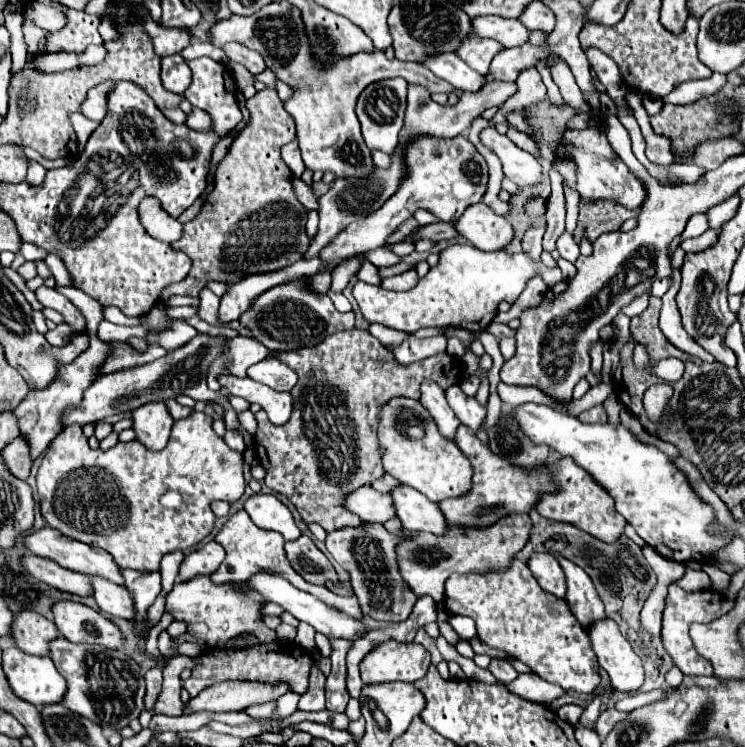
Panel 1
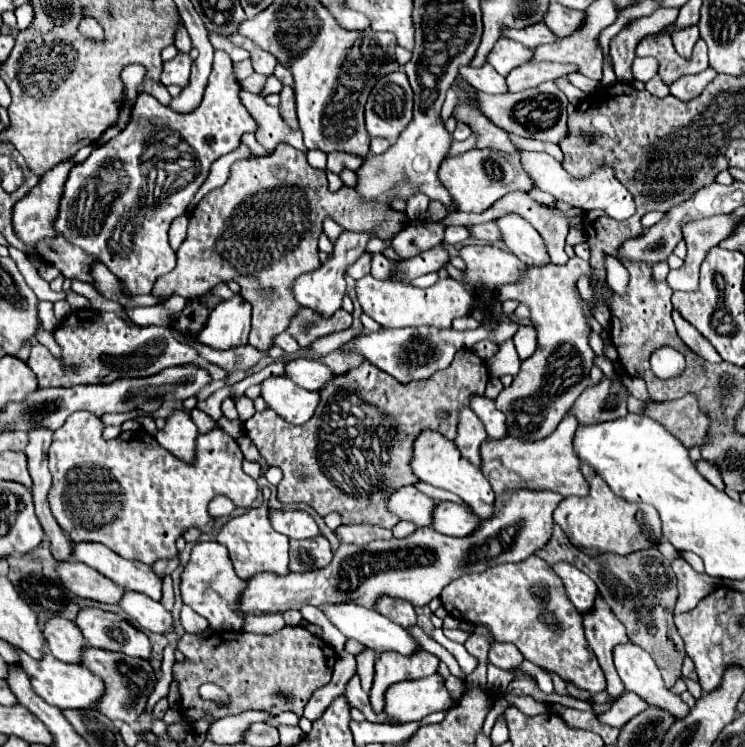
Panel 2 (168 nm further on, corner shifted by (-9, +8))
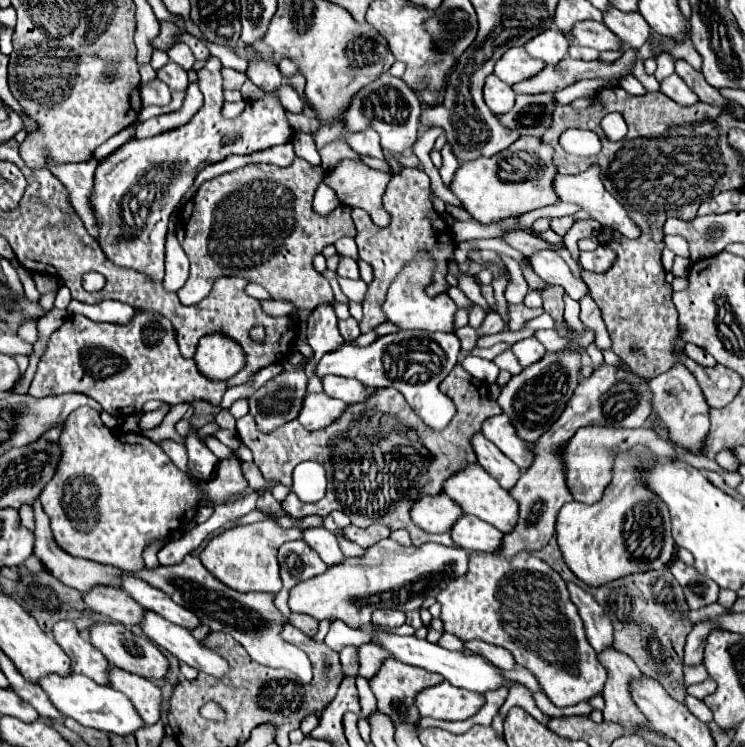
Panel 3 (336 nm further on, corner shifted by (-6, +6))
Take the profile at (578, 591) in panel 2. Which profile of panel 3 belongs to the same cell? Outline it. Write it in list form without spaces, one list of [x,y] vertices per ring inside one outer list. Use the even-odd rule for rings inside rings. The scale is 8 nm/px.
[[[568,583],[568,591],[570,591],[572,603],[578,607],[578,613],[584,621],[584,629],[586,629],[586,637],[588,637],[590,645],[596,651],[602,651],[604,647],[608,647],[612,643],[610,619],[606,617],[604,609],[598,605],[598,601],[588,591],[584,591],[580,585]]]

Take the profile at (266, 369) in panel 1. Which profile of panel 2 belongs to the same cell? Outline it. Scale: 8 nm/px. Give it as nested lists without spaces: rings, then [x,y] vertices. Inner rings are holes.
[[[295,359],[285,367],[285,375],[293,379],[297,385],[309,389],[309,391],[319,391],[323,389],[335,373],[321,361],[313,359]]]

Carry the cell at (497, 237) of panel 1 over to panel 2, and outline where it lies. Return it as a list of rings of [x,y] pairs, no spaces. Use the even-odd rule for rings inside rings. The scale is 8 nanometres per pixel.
[[[511,213],[511,215],[505,215],[505,217],[497,219],[497,225],[501,229],[503,243],[523,263],[543,267],[551,261],[541,235],[531,227],[529,221],[525,221],[523,217]]]

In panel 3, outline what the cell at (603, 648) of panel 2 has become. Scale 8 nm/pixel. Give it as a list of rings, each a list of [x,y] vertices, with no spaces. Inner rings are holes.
[[[614,645],[600,651],[598,659],[608,671],[608,679],[602,691],[602,697],[606,701],[606,707],[602,711],[604,719],[620,723],[628,731],[634,731],[646,721],[646,717],[634,705],[628,689],[628,681],[640,675],[640,669],[636,667],[636,663],[632,663],[632,659],[628,659],[628,655],[624,655],[622,651],[616,651]]]

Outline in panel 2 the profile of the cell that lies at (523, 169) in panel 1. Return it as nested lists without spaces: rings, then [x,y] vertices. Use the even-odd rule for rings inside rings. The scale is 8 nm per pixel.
[[[521,151],[521,157],[523,157],[523,167],[527,169],[527,173],[531,175],[531,179],[535,181],[535,185],[541,189],[541,191],[547,191],[551,193],[557,201],[563,201],[571,207],[577,207],[581,211],[593,211],[593,209],[601,209],[605,211],[611,219],[615,221],[623,221],[623,219],[629,219],[633,213],[635,213],[635,203],[633,203],[633,197],[631,193],[615,179],[615,171],[611,169],[611,165],[601,165],[597,167],[593,173],[589,173],[587,177],[573,177],[569,175],[563,165],[547,155],[547,153],[531,153],[531,151]]]

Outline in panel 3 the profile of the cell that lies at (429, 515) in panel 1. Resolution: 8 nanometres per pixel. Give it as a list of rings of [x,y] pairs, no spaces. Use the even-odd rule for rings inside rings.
[[[464,513],[454,525],[452,525],[452,541],[468,551],[480,551],[480,553],[492,553],[502,543],[502,533],[484,523],[478,517],[472,517]]]

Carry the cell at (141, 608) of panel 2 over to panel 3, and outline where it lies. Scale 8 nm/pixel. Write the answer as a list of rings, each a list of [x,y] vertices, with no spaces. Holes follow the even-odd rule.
[[[144,611],[140,627],[152,643],[164,647],[174,657],[196,667],[198,671],[204,671],[214,677],[222,677],[228,671],[228,663],[220,655],[206,649],[190,635],[190,631],[184,631],[182,627],[164,621],[164,617],[156,615],[154,611]]]

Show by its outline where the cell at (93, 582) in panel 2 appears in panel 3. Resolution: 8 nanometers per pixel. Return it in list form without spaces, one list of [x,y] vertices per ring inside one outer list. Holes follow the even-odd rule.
[[[94,587],[92,591],[82,593],[84,603],[92,607],[92,611],[106,615],[126,627],[138,625],[144,613],[144,607],[130,599],[122,589],[116,587]]]

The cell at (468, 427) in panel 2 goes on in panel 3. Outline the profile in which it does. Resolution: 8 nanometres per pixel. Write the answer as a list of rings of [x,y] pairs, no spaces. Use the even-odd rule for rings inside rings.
[[[476,433],[472,437],[472,451],[476,453],[478,465],[482,465],[482,469],[488,471],[488,475],[492,475],[500,483],[500,487],[510,489],[518,481],[522,473],[520,467],[504,457],[504,453],[500,453],[498,447],[492,445],[482,433]]]

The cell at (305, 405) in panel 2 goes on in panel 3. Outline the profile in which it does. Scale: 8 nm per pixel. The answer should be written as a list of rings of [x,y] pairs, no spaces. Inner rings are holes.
[[[308,393],[304,397],[298,421],[308,431],[316,431],[336,421],[344,409],[346,409],[346,403],[340,399],[328,397],[326,393]]]

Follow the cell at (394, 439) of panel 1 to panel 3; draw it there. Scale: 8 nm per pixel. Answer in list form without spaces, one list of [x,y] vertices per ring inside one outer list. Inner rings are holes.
[[[466,463],[460,471],[452,473],[444,483],[442,483],[442,491],[452,497],[464,513],[476,515],[482,521],[494,525],[496,529],[500,529],[502,533],[512,531],[512,527],[516,525],[516,501],[508,495],[506,489],[502,489],[478,463]]]

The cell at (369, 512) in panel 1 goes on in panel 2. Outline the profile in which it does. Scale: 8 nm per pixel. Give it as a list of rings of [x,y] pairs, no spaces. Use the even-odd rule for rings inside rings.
[[[403,487],[389,497],[389,509],[401,519],[413,521],[417,527],[431,527],[435,507],[435,499],[427,497],[417,487]]]

